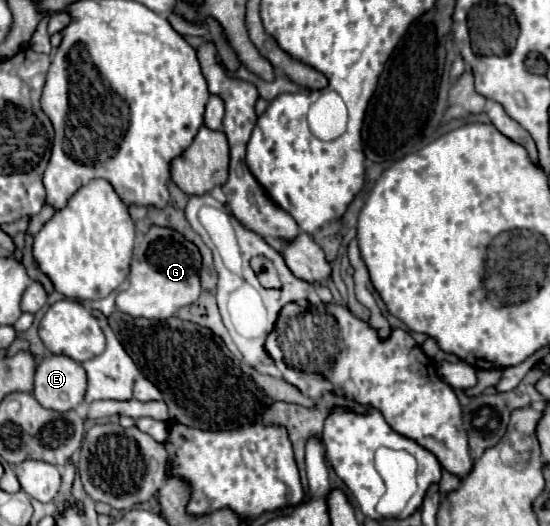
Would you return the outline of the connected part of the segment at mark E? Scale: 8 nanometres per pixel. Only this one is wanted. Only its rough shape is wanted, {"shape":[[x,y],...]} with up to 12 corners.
{"shape":[[50,354],[36,366],[32,394],[44,408],[74,410],[86,372]]}

